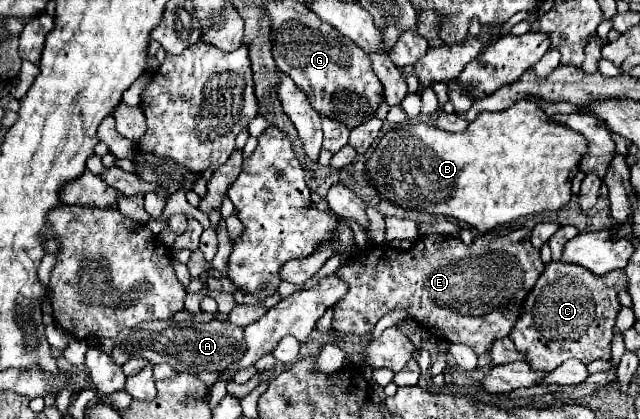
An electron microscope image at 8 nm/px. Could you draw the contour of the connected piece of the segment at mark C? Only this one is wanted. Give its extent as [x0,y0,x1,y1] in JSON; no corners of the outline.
[510,261,624,371]

